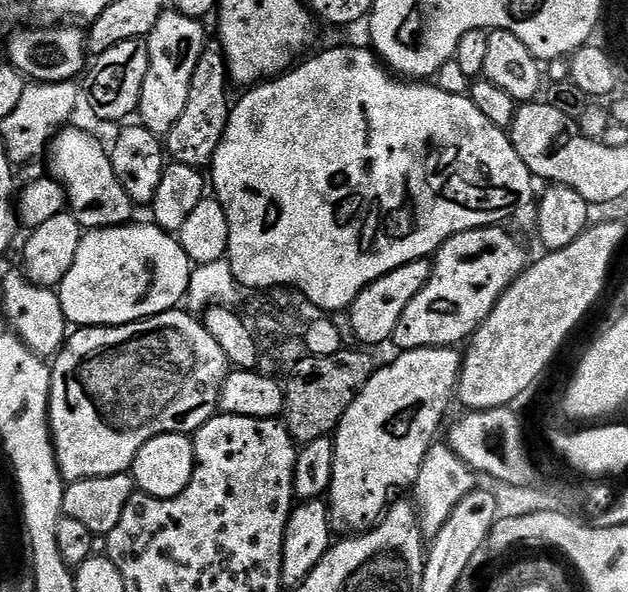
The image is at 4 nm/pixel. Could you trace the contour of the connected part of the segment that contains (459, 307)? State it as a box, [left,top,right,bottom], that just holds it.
[391,225,530,351]

